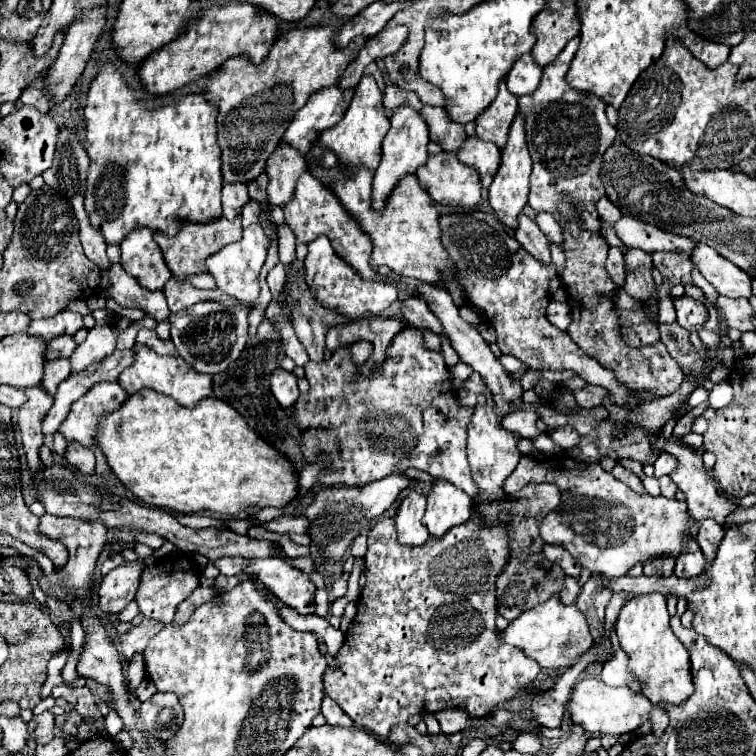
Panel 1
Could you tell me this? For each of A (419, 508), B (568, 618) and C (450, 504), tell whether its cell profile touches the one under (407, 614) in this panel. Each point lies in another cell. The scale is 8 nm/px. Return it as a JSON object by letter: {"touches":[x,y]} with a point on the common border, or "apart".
{"A":{"touches":[406,543]},"B":{"touches":[522,650]},"C":{"touches":[451,527]}}

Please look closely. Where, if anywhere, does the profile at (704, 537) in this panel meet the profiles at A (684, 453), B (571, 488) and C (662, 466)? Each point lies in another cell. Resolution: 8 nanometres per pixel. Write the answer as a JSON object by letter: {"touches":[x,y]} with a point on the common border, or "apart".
{"A":{"touches":[714,520]},"B":{"touches":[696,529]},"C":"apart"}

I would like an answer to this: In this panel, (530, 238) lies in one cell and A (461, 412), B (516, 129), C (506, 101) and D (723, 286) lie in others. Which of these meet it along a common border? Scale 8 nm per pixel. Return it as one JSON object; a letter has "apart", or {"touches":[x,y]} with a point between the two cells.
{"A":"apart","B":{"touches":[516,220]},"C":"apart","D":"apart"}

